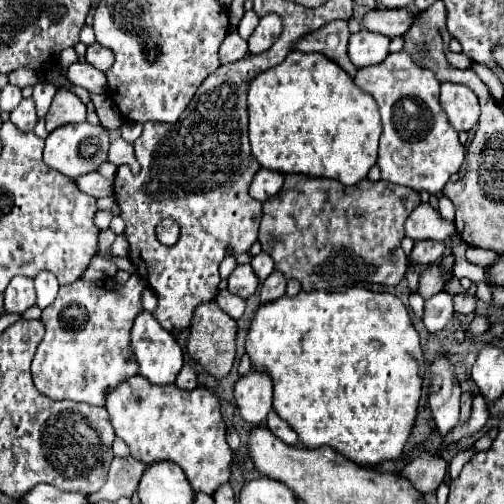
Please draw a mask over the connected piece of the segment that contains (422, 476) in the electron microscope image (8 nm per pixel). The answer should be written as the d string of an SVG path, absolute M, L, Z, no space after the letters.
M421 451L421 455L407 463L401 471L401 475L407 477L413 483L413 487L417 487L421 493L435 491L441 485L445 473L447 463L429 451Z

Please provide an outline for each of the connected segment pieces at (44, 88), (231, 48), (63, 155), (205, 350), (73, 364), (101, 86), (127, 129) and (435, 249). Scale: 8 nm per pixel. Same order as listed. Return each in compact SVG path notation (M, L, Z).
M41 81L33 87L33 101L35 101L35 109L37 109L39 119L43 119L47 115L55 93L57 93L57 87L51 83L45 83L45 81Z
M231 29L231 31L227 33L227 37L225 37L225 41L223 41L221 47L219 47L219 59L221 59L221 63L223 63L223 65L225 65L225 63L233 63L235 59L245 57L247 53L249 53L249 51L247 51L247 41L239 37L237 29Z
M87 121L55 129L45 139L43 161L71 179L97 171L99 165L107 161L107 153L105 147L97 147L95 155L81 155L81 143L85 143L89 135L93 135L93 139L101 139L101 143L107 143L107 131L101 125L91 125Z
M209 301L197 307L187 349L189 349L191 359L197 365L201 365L207 373L211 373L215 379L221 379L231 371L233 361L235 361L235 351L237 351L235 339L237 339L237 323L225 311L221 311L215 301Z
M137 273L123 285L115 279L79 279L61 285L57 299L43 309L41 321L47 333L31 363L33 383L39 393L49 399L69 399L105 407L109 391L139 373L129 335L135 317L143 311L143 291L145 281Z
M73 63L67 69L67 79L73 85L85 87L91 93L105 93L105 83L107 83L105 73L89 63Z
M127 121L123 126L121 126L120 130L121 137L123 137L123 139L125 139L126 141L133 143L141 135L143 124L139 122Z
M423 239L423 241L417 241L415 247L413 247L413 253L411 253L411 263L415 265L429 265L429 263L435 263L443 257L445 253L445 241L433 241L433 239Z

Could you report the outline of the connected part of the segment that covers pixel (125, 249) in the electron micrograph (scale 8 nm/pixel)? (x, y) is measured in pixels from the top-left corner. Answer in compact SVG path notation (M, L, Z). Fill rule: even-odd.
M118 235L110 248L110 251L114 256L128 257L130 248L126 238L123 235Z

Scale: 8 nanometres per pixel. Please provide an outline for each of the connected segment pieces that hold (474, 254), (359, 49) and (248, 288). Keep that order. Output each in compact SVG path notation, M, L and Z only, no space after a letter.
M467 247L467 251L465 251L465 259L467 259L469 263L479 265L479 267L487 267L487 265L491 265L491 263L497 259L497 253L487 251L487 249L475 249L475 247Z
M361 29L349 39L349 59L355 67L379 65L389 55L389 37Z
M247 263L247 265L237 265L235 271L231 273L231 277L227 279L227 283L229 283L227 289L231 293L247 299L247 297L251 297L255 293L255 289L259 285L259 279L253 275L251 265Z

